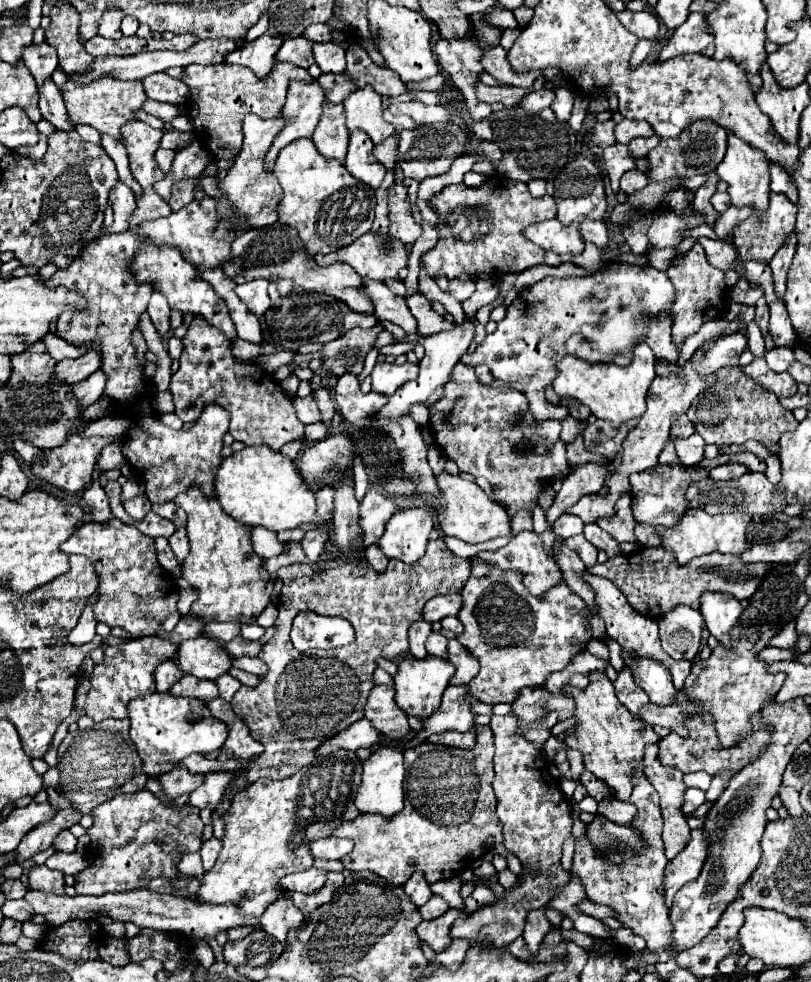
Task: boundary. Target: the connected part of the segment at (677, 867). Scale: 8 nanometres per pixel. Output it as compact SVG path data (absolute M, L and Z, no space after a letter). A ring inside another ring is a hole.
M699 829L691 831L691 841L687 847L667 863L665 877L663 877L663 889L665 889L665 903L671 909L675 893L689 881L695 881L699 877L703 865L703 837L699 835Z

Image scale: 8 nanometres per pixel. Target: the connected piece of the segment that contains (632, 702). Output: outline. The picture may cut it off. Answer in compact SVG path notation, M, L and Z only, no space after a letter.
M623 667L623 671L617 675L615 679L615 691L619 695L619 701L623 701L623 705L629 709L629 713L633 717L639 717L639 711L641 707L649 705L649 697L647 693L635 683L633 675L631 675L631 669L629 667Z

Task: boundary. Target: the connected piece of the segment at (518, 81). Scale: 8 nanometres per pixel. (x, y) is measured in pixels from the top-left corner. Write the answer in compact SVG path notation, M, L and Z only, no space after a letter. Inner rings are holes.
M501 45L485 47L481 55L481 65L503 87L533 87L535 79L539 77L535 75L535 71L531 71L531 75L515 75L515 71L507 67L507 51Z

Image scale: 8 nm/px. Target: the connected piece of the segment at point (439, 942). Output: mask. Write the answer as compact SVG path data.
M449 909L447 913L443 913L443 915L437 917L437 919L421 921L419 927L417 927L419 939L425 941L425 943L429 943L429 945L433 947L433 951L443 951L443 949L451 943L449 927L451 927L451 923L453 923L457 917L465 917L465 913L459 911L459 909Z

